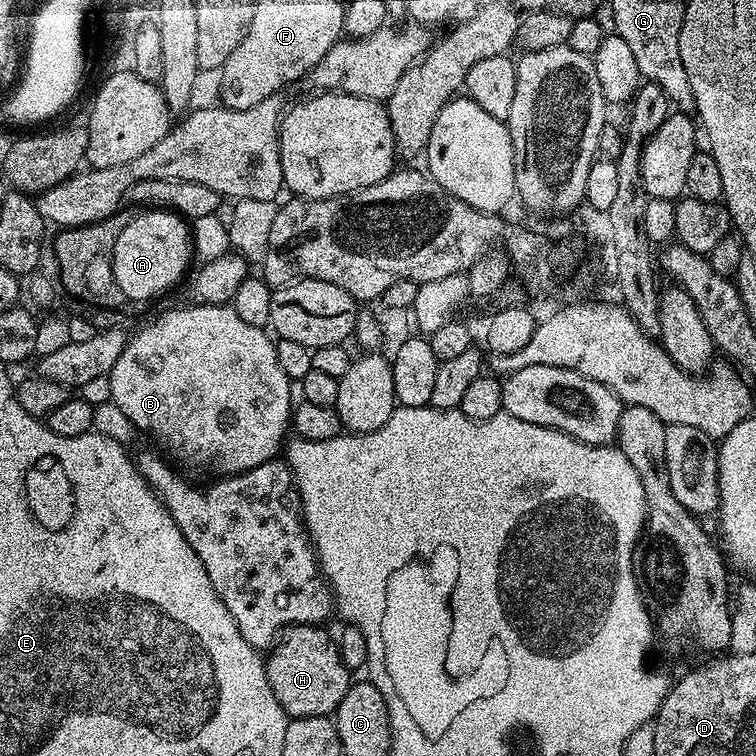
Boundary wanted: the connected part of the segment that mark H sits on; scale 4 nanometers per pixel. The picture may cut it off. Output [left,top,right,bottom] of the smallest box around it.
[264,624,350,718]

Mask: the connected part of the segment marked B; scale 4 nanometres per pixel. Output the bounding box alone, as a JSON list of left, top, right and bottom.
[107,302,294,478]

